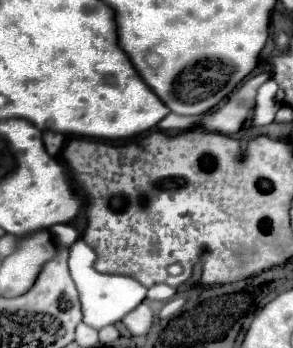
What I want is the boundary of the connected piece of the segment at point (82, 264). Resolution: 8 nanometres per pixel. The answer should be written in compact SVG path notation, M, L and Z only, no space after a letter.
M78 240L72 248L70 248L70 274L72 274L72 280L78 288L78 294L80 294L80 302L82 302L82 314L84 314L84 322L96 330L108 326L108 324L116 324L120 322L130 310L134 310L144 298L146 298L146 288L130 278L130 276L118 276L118 274L102 274L102 272L96 272L94 266L94 252L92 248Z

